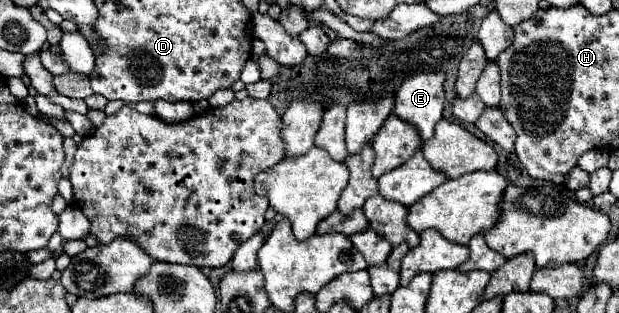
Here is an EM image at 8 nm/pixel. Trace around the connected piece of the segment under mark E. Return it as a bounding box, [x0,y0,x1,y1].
[394,73,444,141]

